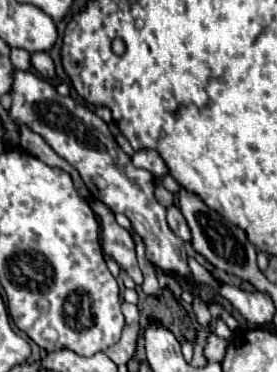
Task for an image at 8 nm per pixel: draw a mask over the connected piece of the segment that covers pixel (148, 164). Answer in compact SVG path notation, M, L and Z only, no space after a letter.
M149 148L137 150L137 152L131 156L131 160L133 160L133 164L135 164L137 168L149 170L149 172L155 176L155 180L161 180L165 174L169 174L167 164L163 162L163 158L161 158L155 150L149 150Z

